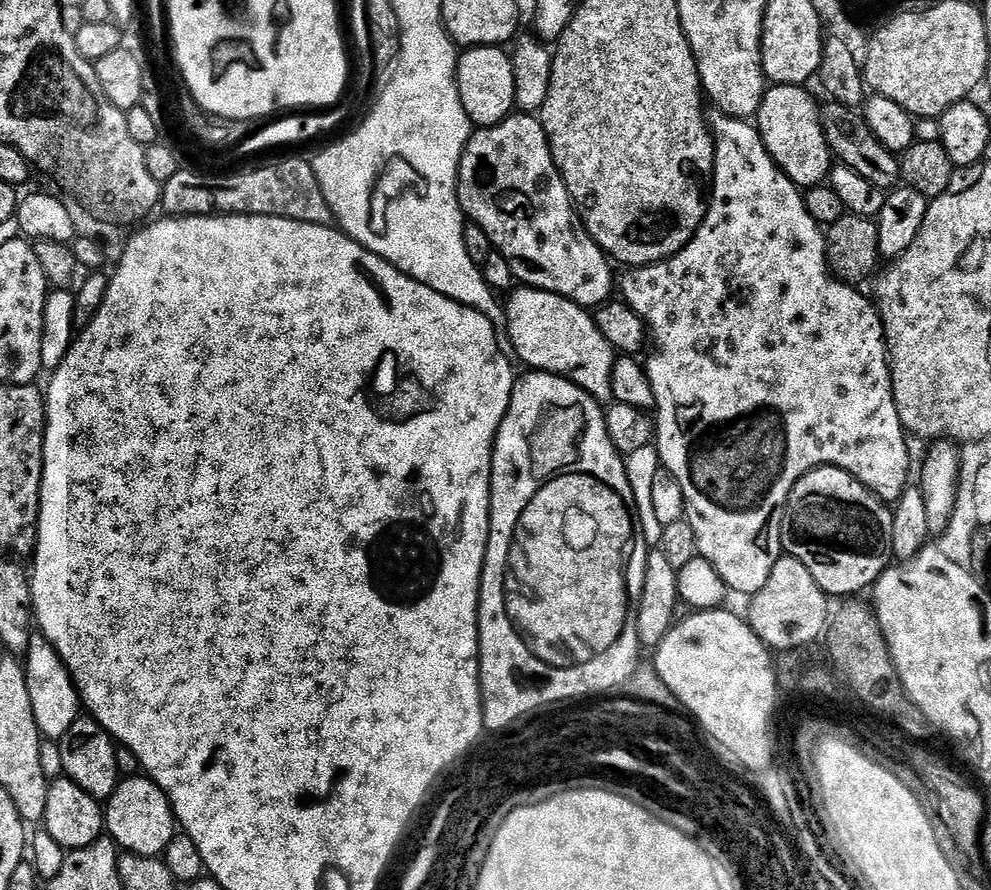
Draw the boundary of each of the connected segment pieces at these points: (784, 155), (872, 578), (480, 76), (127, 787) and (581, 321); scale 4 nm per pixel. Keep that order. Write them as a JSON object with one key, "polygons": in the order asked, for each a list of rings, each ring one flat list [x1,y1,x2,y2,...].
{"polygons":[[[803,85,769,87,756,115,756,127,772,160,802,190,816,187,830,175,834,157,825,136,822,108]],[[827,466,822,468,813,468,811,472,808,472,796,483,794,490,788,495,788,506,786,509,786,527,782,537,782,548,789,556,793,556,799,562,802,562,803,566,806,566,810,570,810,574,816,580,818,586,823,590,825,595,829,598,835,598,835,596,848,596,844,598,852,598,855,592,860,592,863,588,871,589,875,585,876,579,893,563,893,550,894,546,894,516,893,509,884,501,878,499,868,487,862,482,858,482,856,476,852,476,845,468,829,468]],[[503,47,469,48,459,53,456,62,456,81,462,106,473,125,489,128,501,124,516,108,514,66,512,57]],[[147,775,121,779,114,794,106,801,106,832,125,853,134,856,163,857,164,851,178,834,178,821,168,796]],[[516,286,510,294,512,297,506,300,506,329,516,351,515,359,537,372,563,376,601,402,611,401,612,365,618,356,598,330,593,313,543,288]]]}

